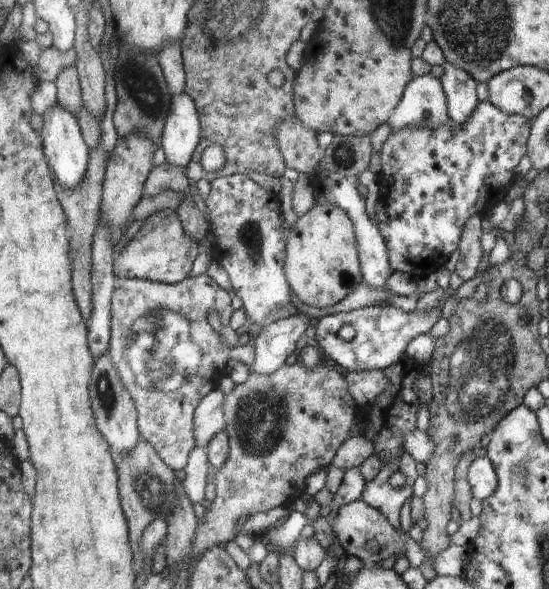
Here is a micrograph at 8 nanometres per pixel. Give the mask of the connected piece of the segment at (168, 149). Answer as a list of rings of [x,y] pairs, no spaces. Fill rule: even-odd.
[[[184,91],[173,96],[160,147],[168,163],[186,168],[201,139],[201,126],[192,98]]]

